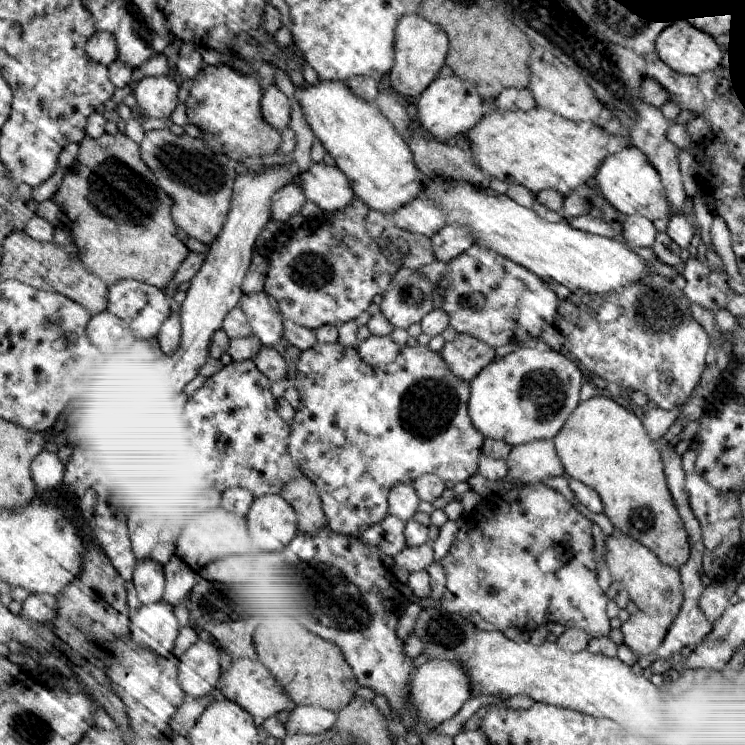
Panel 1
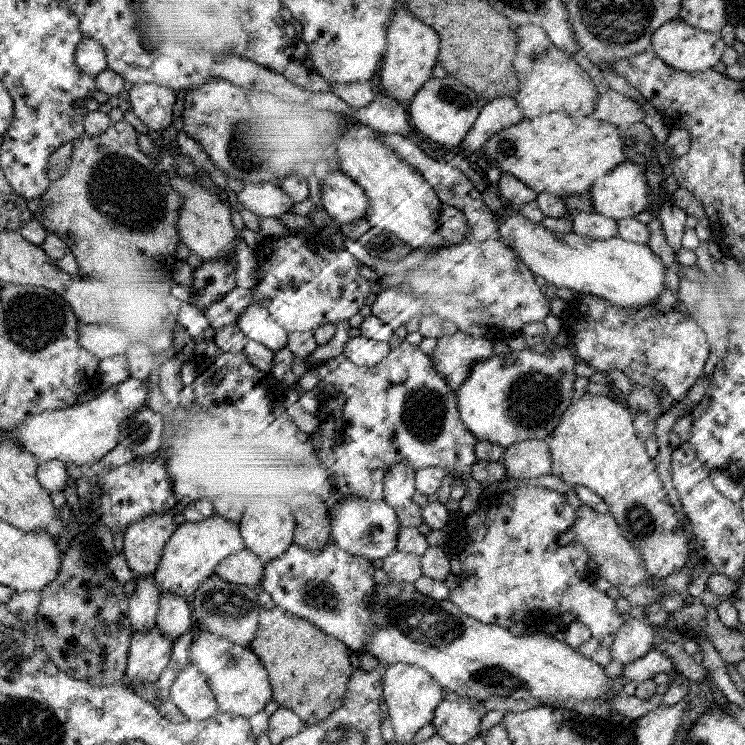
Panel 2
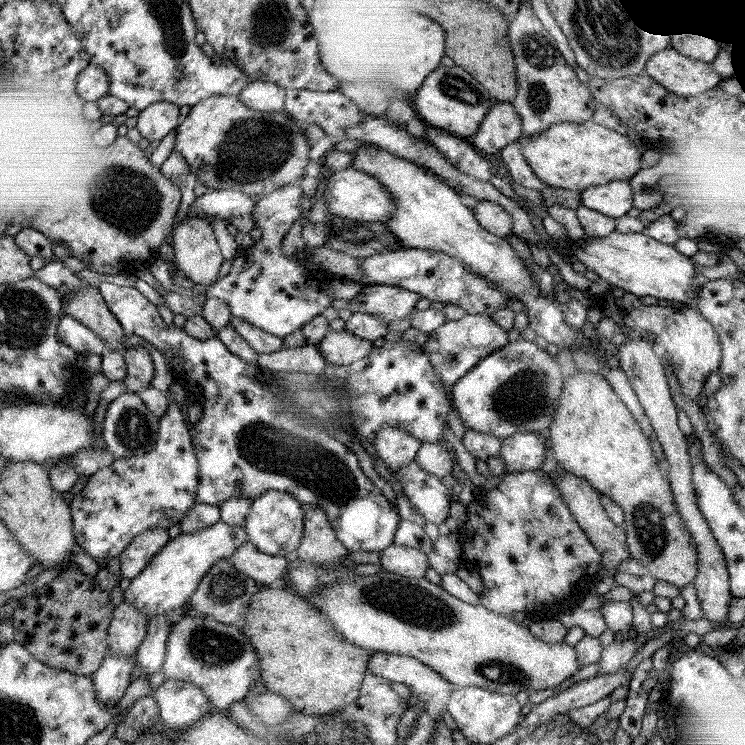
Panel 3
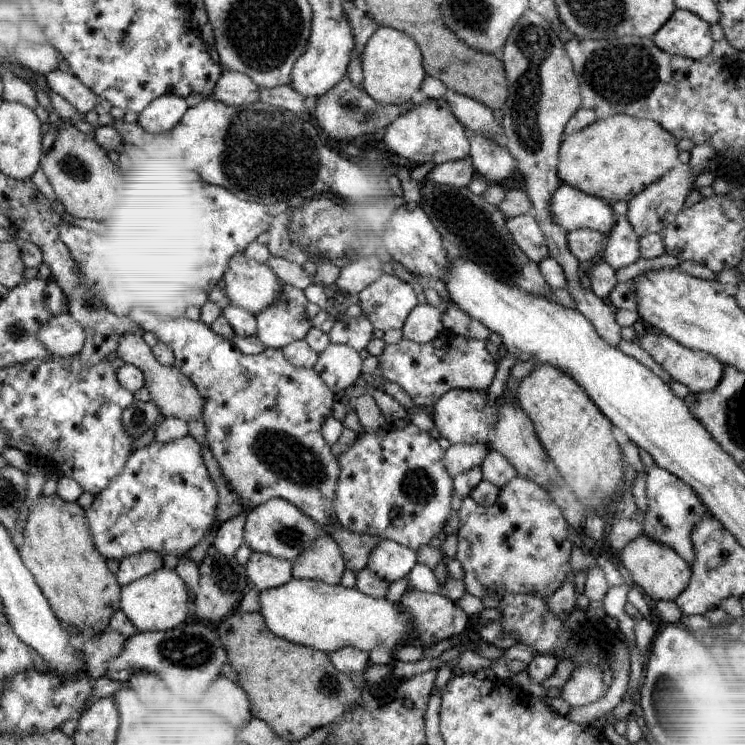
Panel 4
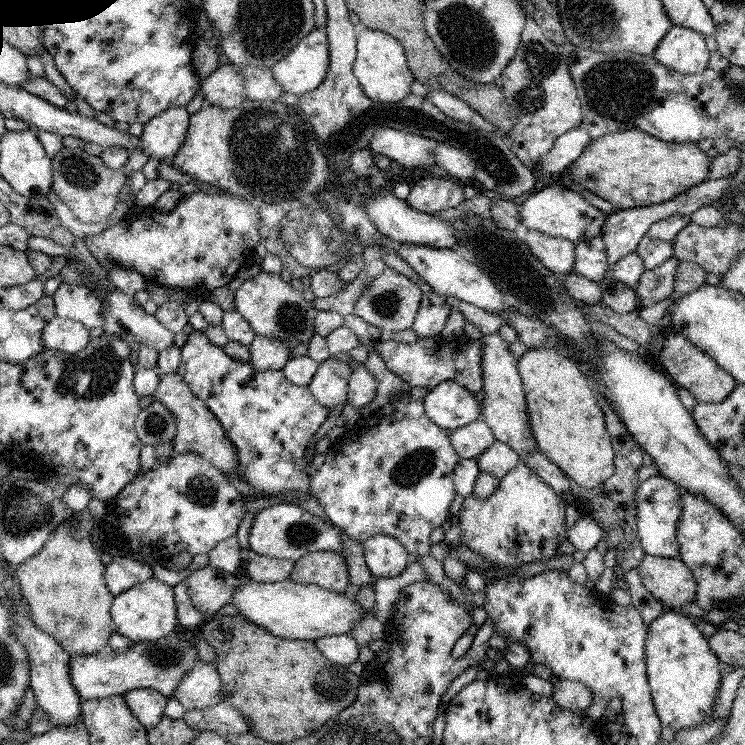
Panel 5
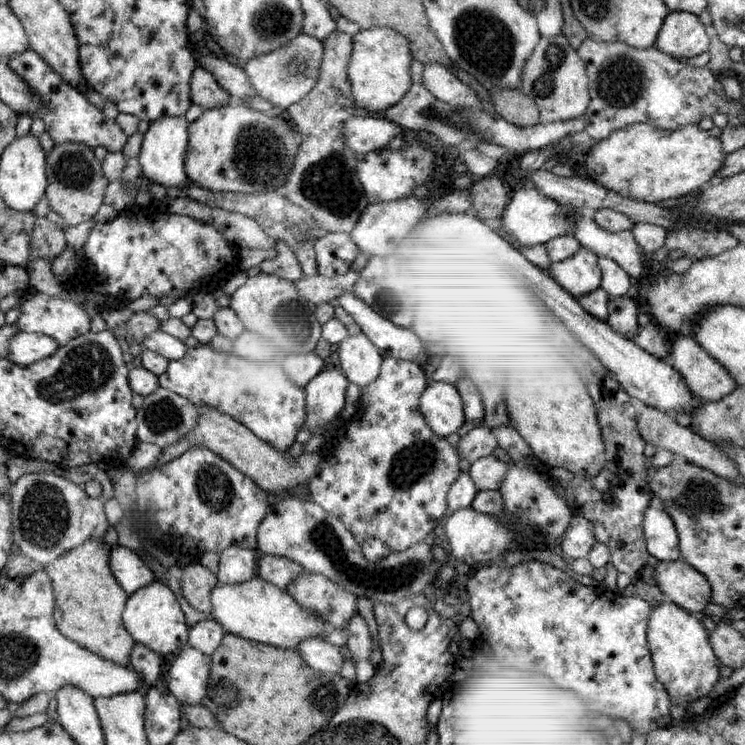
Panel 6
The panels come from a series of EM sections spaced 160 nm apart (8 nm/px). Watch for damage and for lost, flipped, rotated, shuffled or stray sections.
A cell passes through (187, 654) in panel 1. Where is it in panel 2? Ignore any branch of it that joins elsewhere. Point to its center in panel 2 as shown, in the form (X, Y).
(192, 694)

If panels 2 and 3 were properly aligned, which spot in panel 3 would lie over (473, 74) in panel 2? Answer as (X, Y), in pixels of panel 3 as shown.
(485, 69)

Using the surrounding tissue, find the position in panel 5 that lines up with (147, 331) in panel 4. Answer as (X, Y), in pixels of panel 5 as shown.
(156, 336)

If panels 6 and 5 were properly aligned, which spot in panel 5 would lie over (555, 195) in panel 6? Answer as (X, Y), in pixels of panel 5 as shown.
(558, 203)

